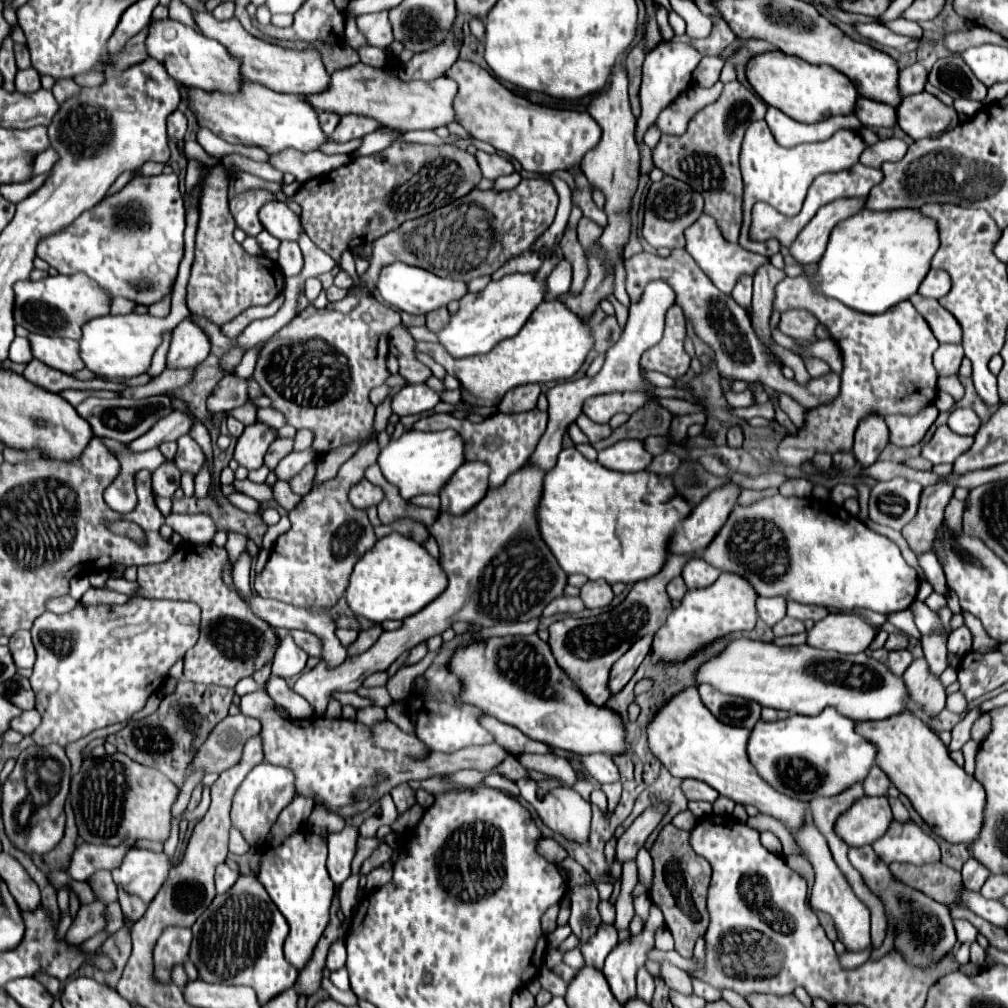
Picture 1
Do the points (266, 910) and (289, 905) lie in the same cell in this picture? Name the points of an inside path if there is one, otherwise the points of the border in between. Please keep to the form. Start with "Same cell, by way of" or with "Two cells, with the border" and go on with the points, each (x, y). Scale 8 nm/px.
Two cells, with the border (257, 876), (260, 883), (270, 894), (276, 907), (288, 920), (290, 932), (284, 943), (283, 950), (288, 963), (299, 970)

